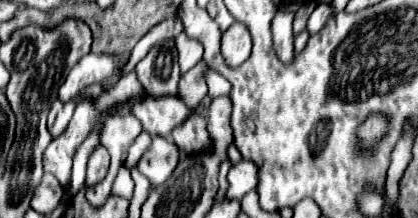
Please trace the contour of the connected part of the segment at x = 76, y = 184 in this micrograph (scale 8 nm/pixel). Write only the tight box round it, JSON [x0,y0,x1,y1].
[69,132,97,198]

